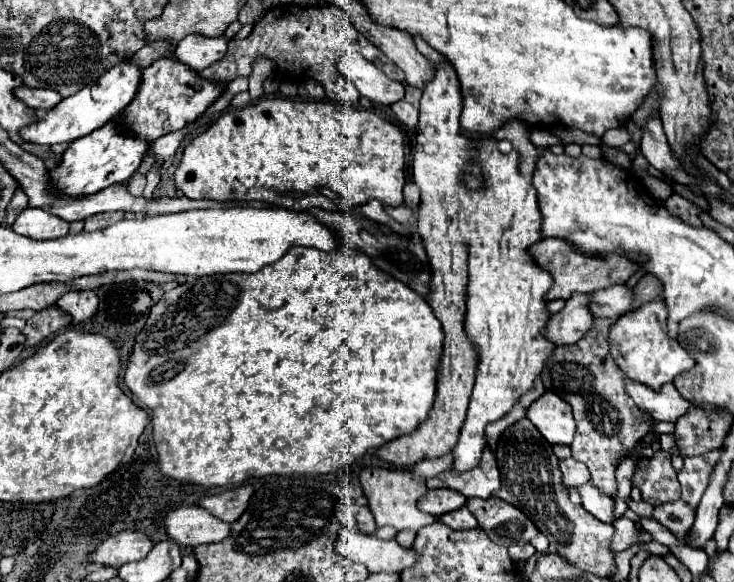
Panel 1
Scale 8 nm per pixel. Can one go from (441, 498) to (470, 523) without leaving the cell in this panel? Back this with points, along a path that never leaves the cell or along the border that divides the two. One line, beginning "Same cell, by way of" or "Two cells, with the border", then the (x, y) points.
Two cells, with the border (437, 518), (441, 517), (442, 515), (445, 515), (446, 513), (450, 513), (450, 511), (457, 511), (460, 507), (466, 506)

